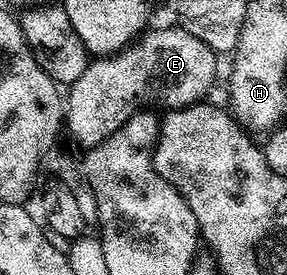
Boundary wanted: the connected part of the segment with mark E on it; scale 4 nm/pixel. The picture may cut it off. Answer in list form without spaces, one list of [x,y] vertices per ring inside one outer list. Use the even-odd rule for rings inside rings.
[[[179,25],[164,27],[161,31],[151,31],[139,41],[125,47],[123,51],[117,51],[107,57],[93,58],[86,73],[82,73],[82,77],[78,77],[78,81],[74,81],[67,88],[66,98],[63,100],[63,126],[66,128],[66,135],[68,131],[69,137],[81,149],[97,147],[99,143],[106,141],[106,137],[110,137],[110,133],[114,133],[131,115],[136,114],[141,105],[147,104],[144,103],[147,99],[160,99],[164,109],[175,109],[189,107],[207,96],[204,94],[211,89],[212,82],[216,79],[217,52],[210,50],[206,44],[198,41],[198,37],[194,37]]]

